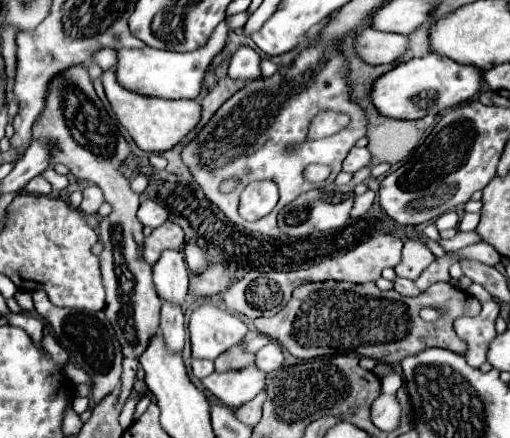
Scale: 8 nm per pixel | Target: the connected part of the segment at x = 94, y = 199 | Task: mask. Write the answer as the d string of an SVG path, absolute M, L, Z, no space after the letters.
M96 185L84 187L84 189L82 189L82 195L84 195L84 199L82 199L82 205L80 205L80 209L82 209L84 213L90 213L90 215L94 215L94 213L98 211L98 207L104 203L102 191L100 191Z

